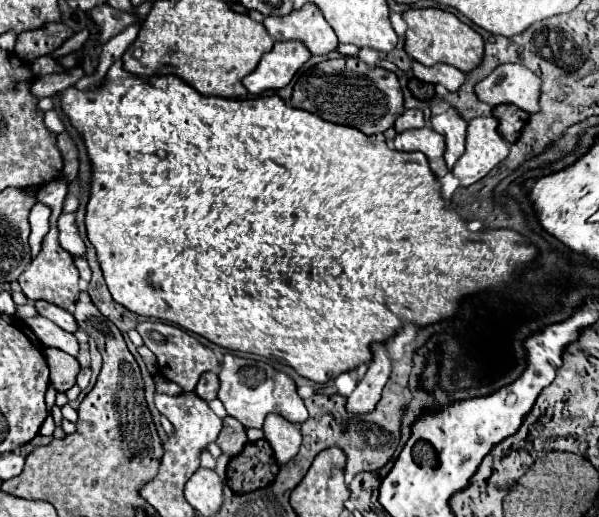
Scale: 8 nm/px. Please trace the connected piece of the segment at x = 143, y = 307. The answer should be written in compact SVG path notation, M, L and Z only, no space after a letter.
M121 60L111 64L111 70L107 74L107 82L103 84L103 88L99 90L75 90L73 86L67 88L65 92L61 92L61 102L63 102L63 112L69 116L71 124L81 132L87 152L91 156L93 162L93 182L91 182L91 198L87 204L87 214L85 214L85 226L87 226L87 236L91 240L91 244L97 248L97 256L99 256L99 264L103 270L103 278L105 284L113 296L115 302L119 302L121 306L125 306L127 310L139 314L139 316L149 316L149 318L159 318L159 320L167 320L171 324L181 326L187 332L199 334L203 338L207 338L209 342L223 346L227 350L239 350L239 352L251 352L251 354L259 354L265 358L279 358L281 364L291 366L299 376L311 380L311 382L319 382L325 384L329 380L335 380L339 374L349 372L361 364L369 364L371 362L371 344L373 342L387 342L389 338L393 338L399 328L403 328L405 324L415 324L417 328L425 328L429 324L441 322L441 320L453 320L459 314L459 304L473 294L481 294L481 292L497 292L501 298L509 296L509 284L513 284L521 272L525 268L535 268L535 258L539 256L539 250L519 232L501 228L501 230L479 230L479 232L469 232L465 220L455 212L453 206L447 206L447 200L443 200L441 196L441 182L435 178L435 174L431 172L427 158L421 152L399 152L399 150L389 150L385 140L379 140L377 136L365 136L363 132L349 128L349 126L339 126L339 124L331 124L321 120L319 116L311 114L311 112L303 112L297 108L289 108L277 94L273 96L259 96L259 98L249 98L249 100L241 100L241 98L207 98L199 92L195 92L189 84L185 84L183 80L179 80L177 76L153 76L153 78L137 78L131 76L129 72L123 70Z

